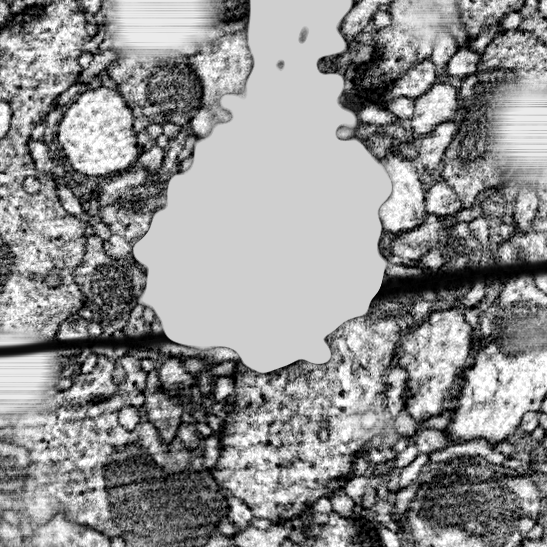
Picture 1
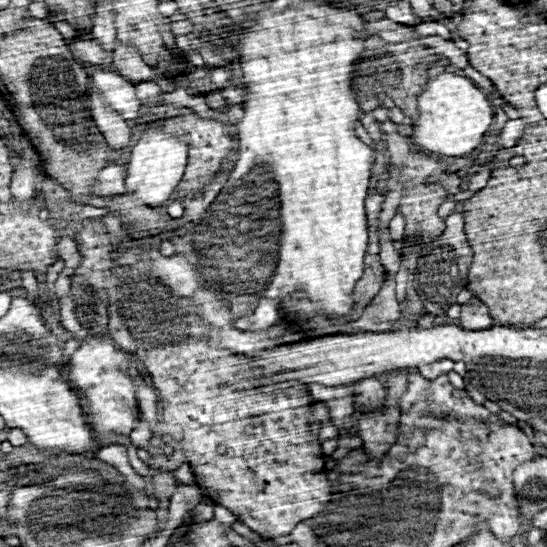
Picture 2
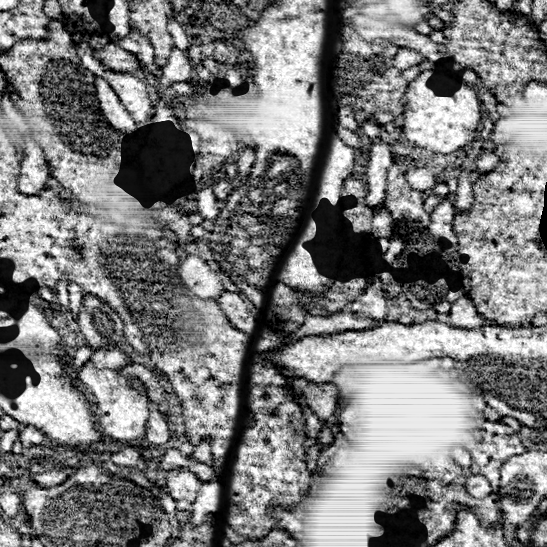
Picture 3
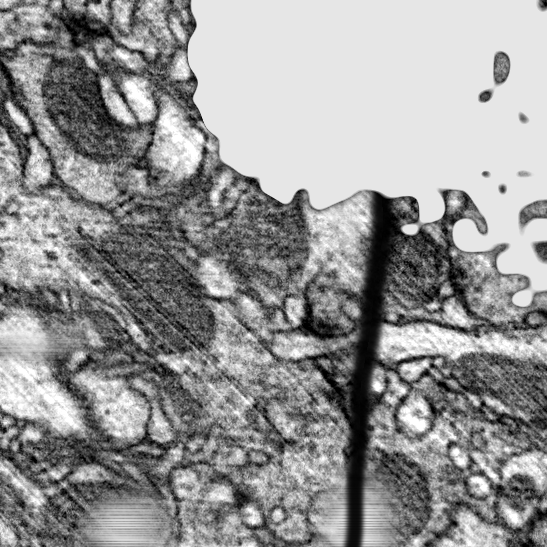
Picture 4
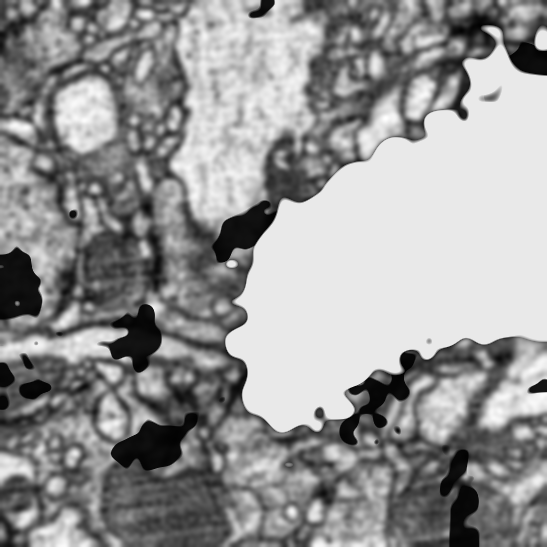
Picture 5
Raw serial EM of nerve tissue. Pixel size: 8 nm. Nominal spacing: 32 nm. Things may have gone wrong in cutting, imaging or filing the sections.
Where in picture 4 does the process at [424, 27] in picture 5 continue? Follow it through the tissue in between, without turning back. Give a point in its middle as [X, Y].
[137, 40]

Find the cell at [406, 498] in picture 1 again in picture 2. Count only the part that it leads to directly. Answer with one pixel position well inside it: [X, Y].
[140, 499]

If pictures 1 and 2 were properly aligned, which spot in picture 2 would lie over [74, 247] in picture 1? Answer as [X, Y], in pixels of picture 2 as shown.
[474, 226]

